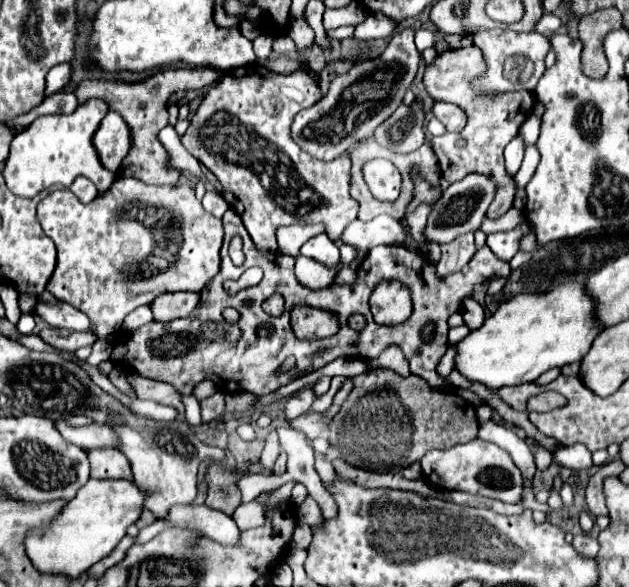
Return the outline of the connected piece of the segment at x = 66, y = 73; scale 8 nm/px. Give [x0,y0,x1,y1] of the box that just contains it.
[45,63,72,97]

